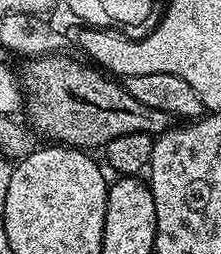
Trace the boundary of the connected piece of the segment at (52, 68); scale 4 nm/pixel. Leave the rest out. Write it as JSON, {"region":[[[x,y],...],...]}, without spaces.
{"region":[[[55,52],[42,58],[31,58],[20,70],[25,121],[35,134],[51,143],[71,148],[104,148],[116,140],[116,136],[124,136],[124,132],[157,136],[170,129],[172,119],[167,114],[156,112],[156,108],[147,108],[140,104],[140,100],[128,96],[121,81],[85,61],[77,62],[64,55]]]}

